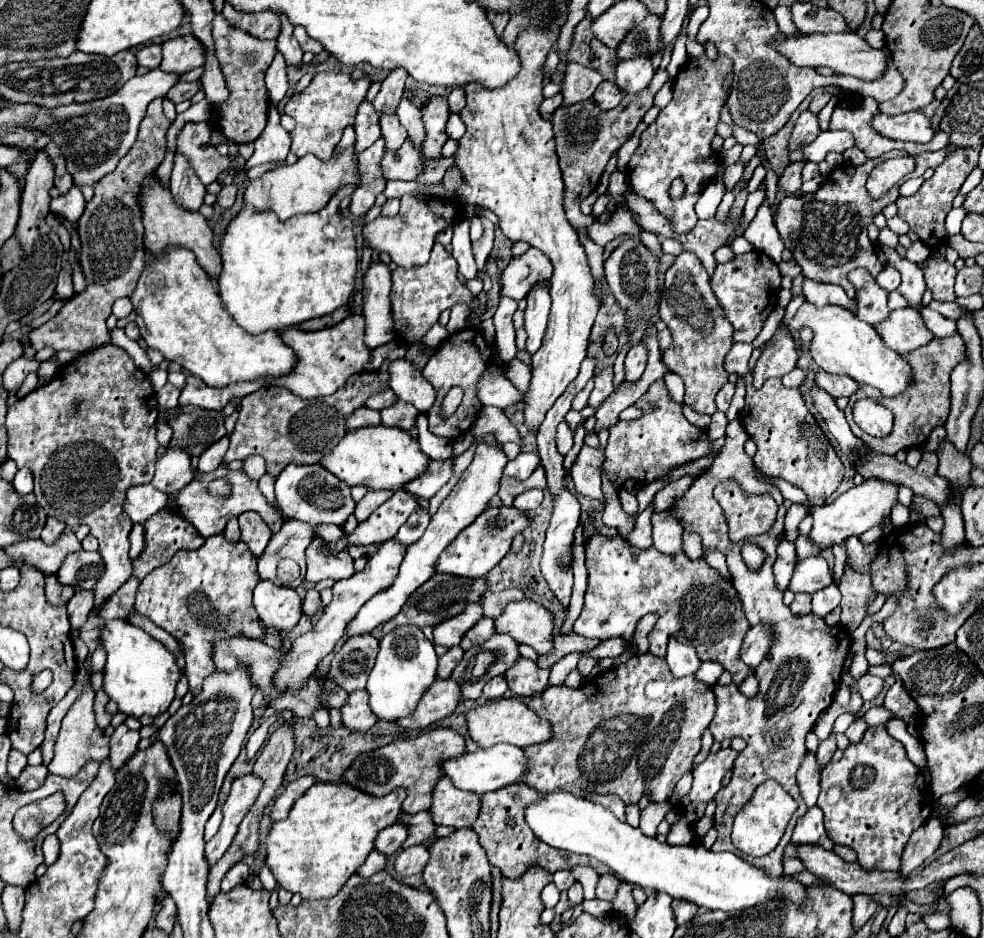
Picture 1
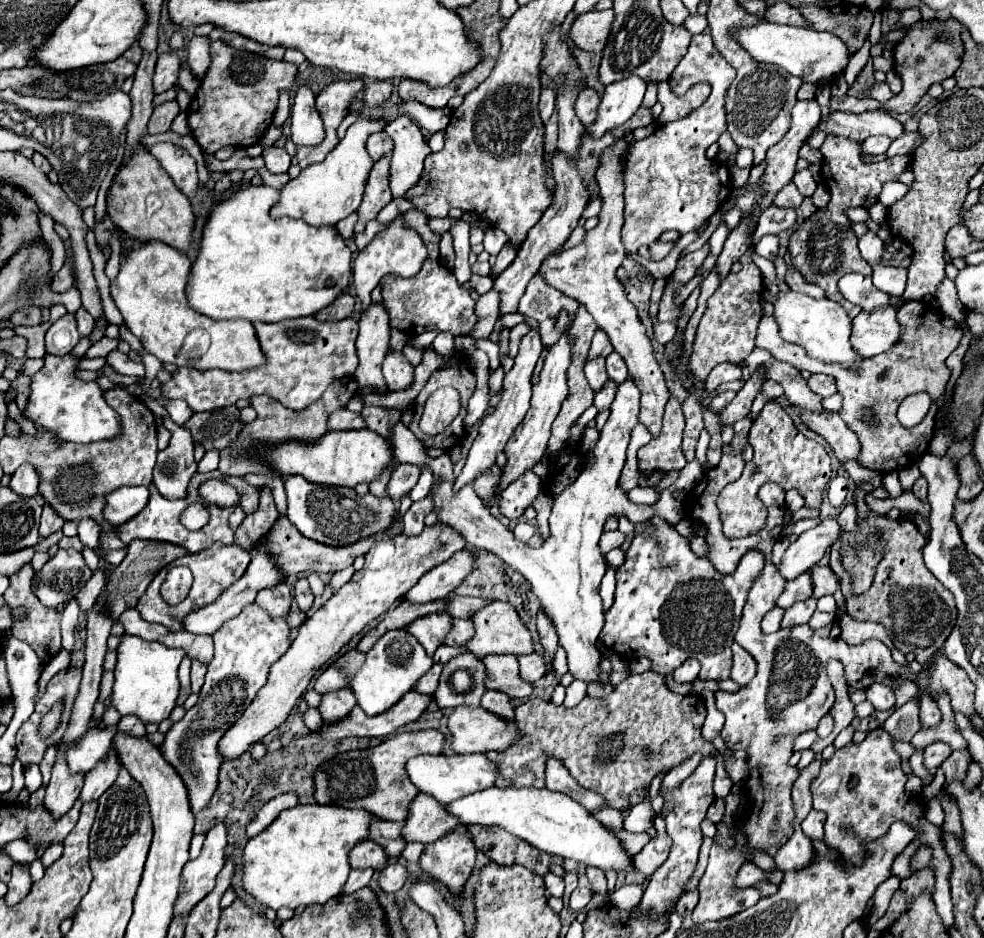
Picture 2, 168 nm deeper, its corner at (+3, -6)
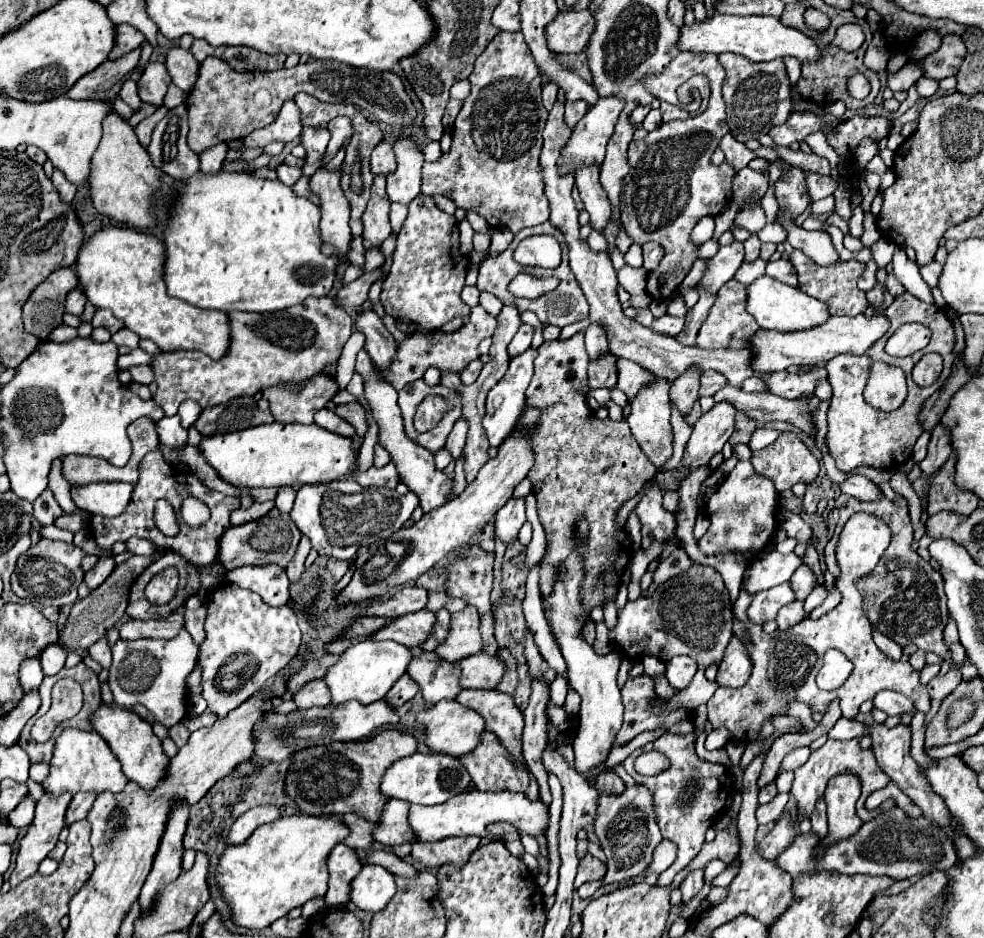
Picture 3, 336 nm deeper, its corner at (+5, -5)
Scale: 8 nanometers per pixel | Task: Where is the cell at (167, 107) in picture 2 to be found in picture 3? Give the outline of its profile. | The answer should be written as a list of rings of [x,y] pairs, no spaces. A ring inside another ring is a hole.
[[[158,107],[150,117],[146,117],[144,121],[140,121],[136,127],[134,127],[134,133],[136,133],[136,137],[138,137],[138,141],[140,141],[140,145],[142,147],[148,147],[148,143],[150,143],[150,135],[152,135],[152,129],[156,127],[156,123],[166,115],[166,107]]]

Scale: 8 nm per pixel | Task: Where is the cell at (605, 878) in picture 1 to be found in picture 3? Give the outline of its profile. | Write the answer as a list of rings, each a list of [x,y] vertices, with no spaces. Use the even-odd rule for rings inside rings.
[[[586,853],[582,859],[580,859],[580,865],[578,865],[578,875],[576,875],[576,881],[574,881],[574,887],[578,889],[582,883],[588,883],[588,881],[598,881],[602,879],[606,873],[606,865],[592,857],[590,853]]]

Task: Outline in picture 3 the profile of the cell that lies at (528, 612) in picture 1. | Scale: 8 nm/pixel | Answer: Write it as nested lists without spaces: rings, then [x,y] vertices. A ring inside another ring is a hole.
[[[466,605],[466,609],[452,613],[450,619],[450,631],[448,637],[444,639],[444,643],[440,647],[436,647],[436,655],[444,661],[456,661],[456,659],[464,659],[464,655],[474,655],[482,651],[482,643],[480,643],[480,619],[478,619],[478,611],[472,605]]]

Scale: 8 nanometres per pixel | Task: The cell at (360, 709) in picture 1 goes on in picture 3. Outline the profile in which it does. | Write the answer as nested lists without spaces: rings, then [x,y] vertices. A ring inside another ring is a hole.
[[[310,681],[306,683],[296,695],[294,695],[294,703],[298,709],[310,709],[310,707],[322,707],[328,705],[328,689],[324,687],[324,681]]]

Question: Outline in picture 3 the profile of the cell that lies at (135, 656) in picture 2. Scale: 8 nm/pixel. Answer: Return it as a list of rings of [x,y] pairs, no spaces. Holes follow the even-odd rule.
[[[182,629],[172,639],[136,639],[136,641],[116,641],[112,645],[112,665],[108,675],[108,685],[114,693],[114,703],[120,707],[134,707],[144,705],[158,723],[164,727],[172,727],[180,723],[188,713],[188,691],[186,691],[186,679],[194,671],[196,665],[196,643],[192,641],[190,633]],[[136,651],[142,651],[150,655],[150,675],[142,673],[120,673],[120,667],[128,655],[134,655]]]

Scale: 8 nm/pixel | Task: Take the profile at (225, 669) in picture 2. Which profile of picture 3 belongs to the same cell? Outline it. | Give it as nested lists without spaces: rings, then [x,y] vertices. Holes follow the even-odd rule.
[[[230,583],[218,585],[206,601],[206,637],[198,647],[198,665],[202,669],[202,697],[222,719],[262,685],[282,671],[300,647],[300,627],[292,607],[270,607],[260,595]]]

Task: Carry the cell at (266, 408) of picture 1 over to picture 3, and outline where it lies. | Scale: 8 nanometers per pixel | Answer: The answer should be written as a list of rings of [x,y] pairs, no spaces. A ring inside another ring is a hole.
[[[314,375],[296,389],[284,389],[284,385],[276,385],[266,389],[266,397],[270,401],[270,411],[276,421],[282,423],[314,423],[314,413],[326,407],[326,403],[336,395],[338,385],[334,377]]]

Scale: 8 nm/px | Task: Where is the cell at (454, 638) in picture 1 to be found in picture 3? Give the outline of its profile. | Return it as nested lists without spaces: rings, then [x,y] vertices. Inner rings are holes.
[[[422,609],[416,613],[408,613],[400,619],[392,619],[388,625],[384,625],[382,629],[378,629],[372,639],[374,641],[396,641],[400,645],[406,647],[418,647],[426,637],[428,631],[432,629],[432,623],[436,621],[434,613]]]

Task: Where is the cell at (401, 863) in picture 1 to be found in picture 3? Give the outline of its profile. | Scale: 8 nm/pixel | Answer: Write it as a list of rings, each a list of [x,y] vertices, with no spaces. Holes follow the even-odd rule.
[[[366,865],[352,881],[350,901],[368,913],[378,913],[396,893],[396,881],[390,871],[378,865]]]

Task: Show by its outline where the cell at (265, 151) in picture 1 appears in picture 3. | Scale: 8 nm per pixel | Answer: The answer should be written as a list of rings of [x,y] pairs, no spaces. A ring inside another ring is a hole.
[[[280,165],[278,167],[278,179],[288,187],[292,187],[300,177],[302,177],[302,169],[300,167],[288,167],[288,165]]]

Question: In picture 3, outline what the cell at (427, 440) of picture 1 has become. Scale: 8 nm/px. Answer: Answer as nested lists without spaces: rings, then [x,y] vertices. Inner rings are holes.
[[[332,481],[322,485],[304,485],[296,493],[296,503],[290,513],[296,527],[310,537],[312,547],[326,557],[352,559],[362,545],[372,545],[376,539],[388,539],[410,519],[418,507],[414,491],[398,495],[390,489],[364,489],[356,481]],[[352,511],[358,511],[352,515]]]

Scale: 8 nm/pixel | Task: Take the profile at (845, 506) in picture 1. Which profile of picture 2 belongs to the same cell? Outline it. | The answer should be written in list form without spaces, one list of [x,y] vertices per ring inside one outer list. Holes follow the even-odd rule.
[[[836,516],[824,518],[816,528],[800,534],[798,540],[788,546],[778,570],[782,572],[782,576],[786,580],[796,578],[798,574],[802,574],[802,572],[810,570],[814,564],[818,564],[824,558],[826,550],[836,540],[840,540],[842,534],[844,534],[844,530],[838,526]]]

